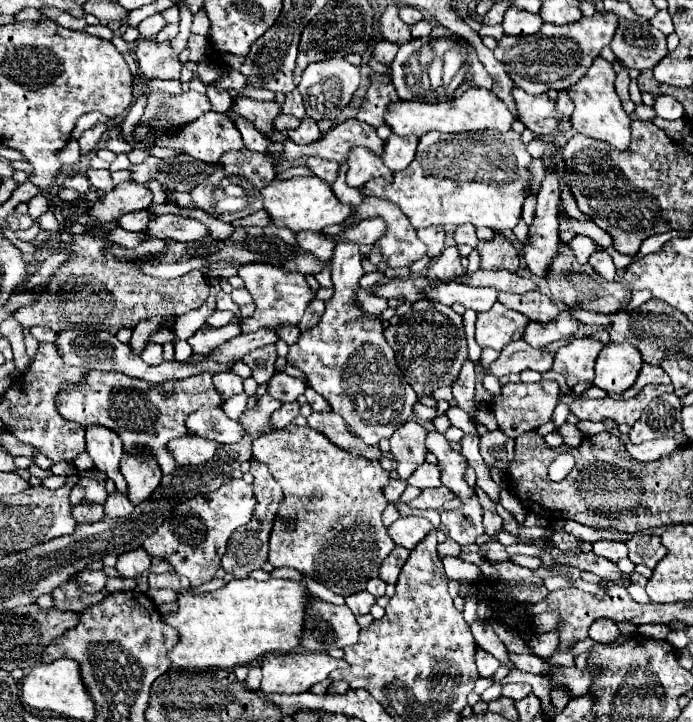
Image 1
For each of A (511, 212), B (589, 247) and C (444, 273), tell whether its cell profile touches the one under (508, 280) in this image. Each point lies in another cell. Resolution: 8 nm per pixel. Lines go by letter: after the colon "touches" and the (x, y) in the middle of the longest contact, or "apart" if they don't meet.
A: apart
B: apart
C: touches (459, 276)

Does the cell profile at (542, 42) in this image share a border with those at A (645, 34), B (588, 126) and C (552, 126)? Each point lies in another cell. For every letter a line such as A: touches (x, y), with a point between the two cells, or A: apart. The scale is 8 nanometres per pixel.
A: touches (614, 31)
B: touches (584, 75)
C: touches (529, 93)

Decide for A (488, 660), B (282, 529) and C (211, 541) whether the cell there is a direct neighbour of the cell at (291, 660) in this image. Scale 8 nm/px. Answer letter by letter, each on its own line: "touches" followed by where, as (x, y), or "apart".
A: apart
B: apart
C: apart

